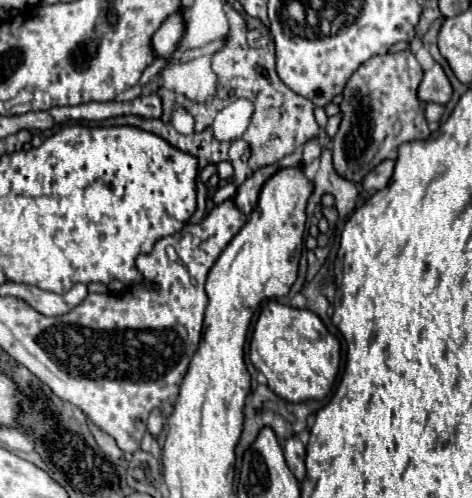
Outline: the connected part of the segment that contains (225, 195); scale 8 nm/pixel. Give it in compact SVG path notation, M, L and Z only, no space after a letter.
M227 183L225 186L219 187L214 194L214 202L216 205L230 199L236 193L238 186L234 183Z

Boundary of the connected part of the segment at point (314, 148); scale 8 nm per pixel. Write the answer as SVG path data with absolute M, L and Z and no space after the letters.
M312 138L304 144L304 154L302 154L302 164L308 166L314 158L318 158L322 154L322 146L318 142L318 138Z

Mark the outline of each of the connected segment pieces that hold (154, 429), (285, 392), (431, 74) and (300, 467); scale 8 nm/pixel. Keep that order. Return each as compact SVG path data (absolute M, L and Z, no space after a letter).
M152 412L152 416L148 418L148 432L150 432L154 438L160 438L162 426L164 426L164 418L160 416L160 412Z
M270 300L254 324L250 362L266 376L268 388L288 402L322 400L338 374L340 342L326 330L318 314L308 308L292 308Z
M434 64L430 70L424 72L418 96L424 102L436 102L436 104L446 104L452 98L450 80L440 64Z
M290 436L286 442L284 442L284 458L286 458L286 464L288 468L292 470L292 474L298 478L298 482L304 480L304 444L300 442L298 436Z

